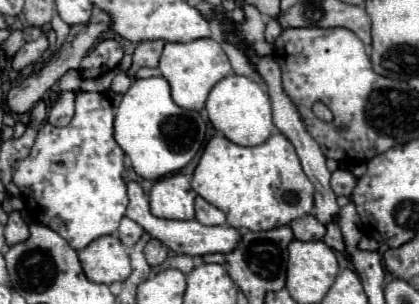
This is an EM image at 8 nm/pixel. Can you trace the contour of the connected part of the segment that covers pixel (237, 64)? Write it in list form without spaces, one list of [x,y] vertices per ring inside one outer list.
[[[222,42],[222,48],[226,50],[226,54],[228,54],[228,58],[230,58],[230,64],[232,64],[232,70],[234,70],[236,74],[242,74],[242,76],[248,76],[248,78],[252,78],[252,80],[256,80],[256,82],[262,82],[262,78],[256,74],[256,70],[254,70],[252,64],[248,62],[244,50],[238,50],[238,48],[234,48],[234,46],[226,44],[226,42]]]

